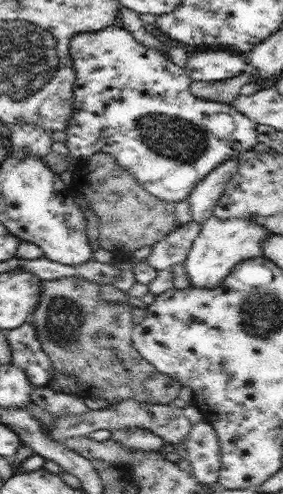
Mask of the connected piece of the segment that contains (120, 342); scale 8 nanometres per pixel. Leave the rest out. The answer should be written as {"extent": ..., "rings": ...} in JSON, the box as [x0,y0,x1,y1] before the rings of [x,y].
{"extent":[30,277,183,405],"rings":[[[63,277],[42,283],[41,298],[30,320],[51,359],[53,373],[74,375],[79,395],[100,398],[110,405],[128,399],[172,404],[183,385],[159,373],[138,353],[131,338],[135,326],[132,309],[128,302],[102,300],[99,283],[83,277]]]}

